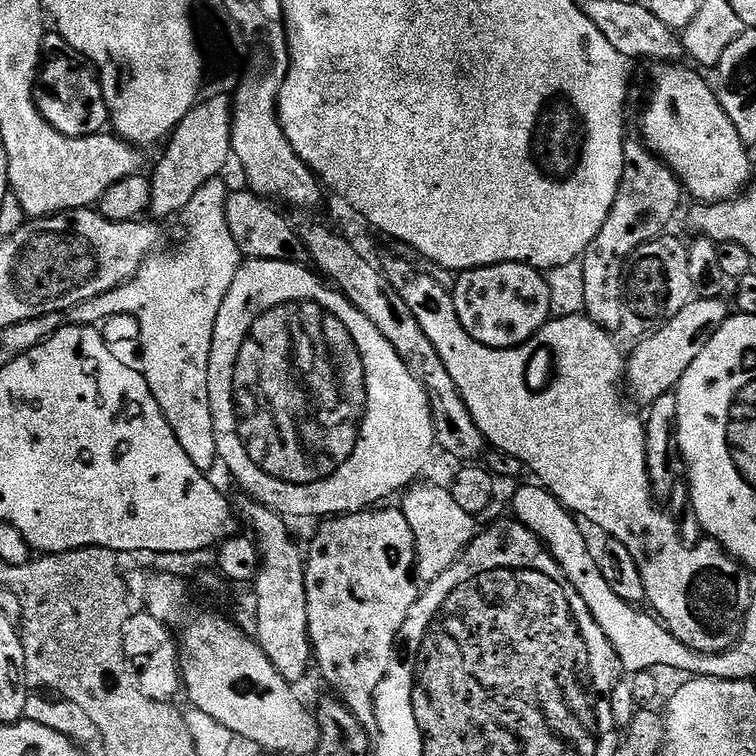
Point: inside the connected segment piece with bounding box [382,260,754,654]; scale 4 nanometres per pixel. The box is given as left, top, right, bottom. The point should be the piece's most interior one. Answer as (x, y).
(555, 402)

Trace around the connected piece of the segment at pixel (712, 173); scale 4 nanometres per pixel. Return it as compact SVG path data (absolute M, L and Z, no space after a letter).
M665 63L657 67L656 85L652 88L652 97L640 116L640 132L648 149L656 153L680 180L683 191L688 192L696 202L715 202L734 200L748 187L752 176L752 160L748 157L749 149L742 142L734 122L722 110L713 85L699 76L699 71L691 72L688 68L679 68L679 63Z

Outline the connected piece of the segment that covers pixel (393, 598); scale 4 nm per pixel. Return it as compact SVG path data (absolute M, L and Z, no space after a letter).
M388 506L325 519L312 545L306 548L304 565L308 637L312 639L315 667L320 667L325 682L336 691L333 692L335 699L348 707L350 714L358 718L369 734L376 730L376 691L390 670L400 631L418 595L418 584L414 579L414 530L410 530L410 522L406 522L399 507L384 507Z

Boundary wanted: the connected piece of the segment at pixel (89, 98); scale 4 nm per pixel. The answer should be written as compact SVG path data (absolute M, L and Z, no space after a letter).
M71 50L63 51L49 64L47 61L46 71L42 76L45 88L44 93L39 93L38 107L46 122L50 122L50 126L54 126L54 130L58 130L63 136L99 136L110 124L99 75L85 57Z

